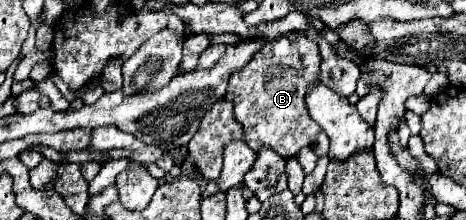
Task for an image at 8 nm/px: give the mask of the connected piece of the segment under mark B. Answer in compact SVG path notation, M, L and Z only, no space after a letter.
M288 32L280 40L270 40L246 68L230 76L226 98L234 102L234 116L242 124L246 144L252 150L272 148L288 160L316 140L322 128L308 116L304 100L308 88L320 80L320 60L320 50L314 40Z

